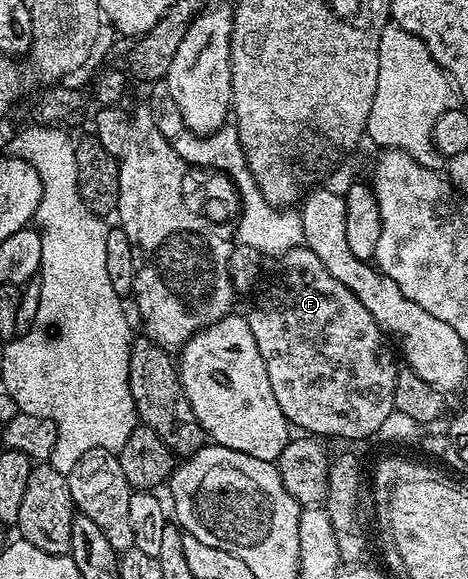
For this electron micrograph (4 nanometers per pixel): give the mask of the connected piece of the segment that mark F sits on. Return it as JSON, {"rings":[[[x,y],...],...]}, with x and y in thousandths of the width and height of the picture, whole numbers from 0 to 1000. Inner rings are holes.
{"rings":[[[643,423],[620,430],[603,442],[596,454],[598,463],[592,465],[581,491],[558,506],[556,518],[538,530],[538,539],[528,539],[526,544],[534,575],[543,575],[543,591],[551,594],[551,610],[560,610],[560,623],[568,630],[568,651],[577,651],[577,672],[585,672],[594,706],[603,706],[603,713],[626,739],[643,737],[650,743],[643,746],[667,755],[720,751],[726,758],[778,758],[784,751],[799,750],[803,743],[812,744],[818,739],[818,727],[842,717],[838,694],[842,693],[842,658],[850,639],[850,629],[838,622],[838,613],[829,608],[831,587],[825,584],[823,573],[812,570],[799,547],[791,547],[791,534],[782,534],[782,527],[774,527],[774,520],[765,520],[765,513],[756,513],[756,506],[748,506],[748,499],[739,499],[739,492],[731,492],[731,485],[722,485],[718,480],[705,478],[705,472],[697,472],[688,451],[679,451],[679,444],[671,444],[671,437],[660,427]]]}

